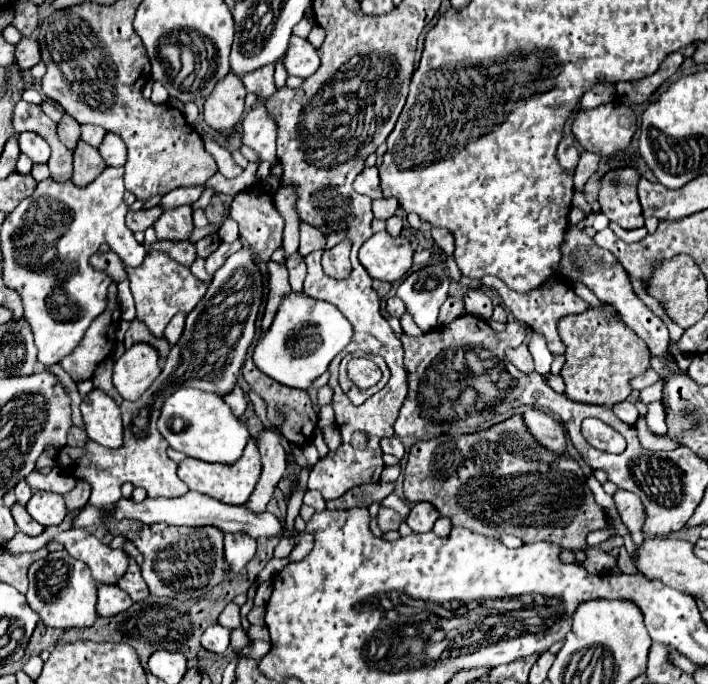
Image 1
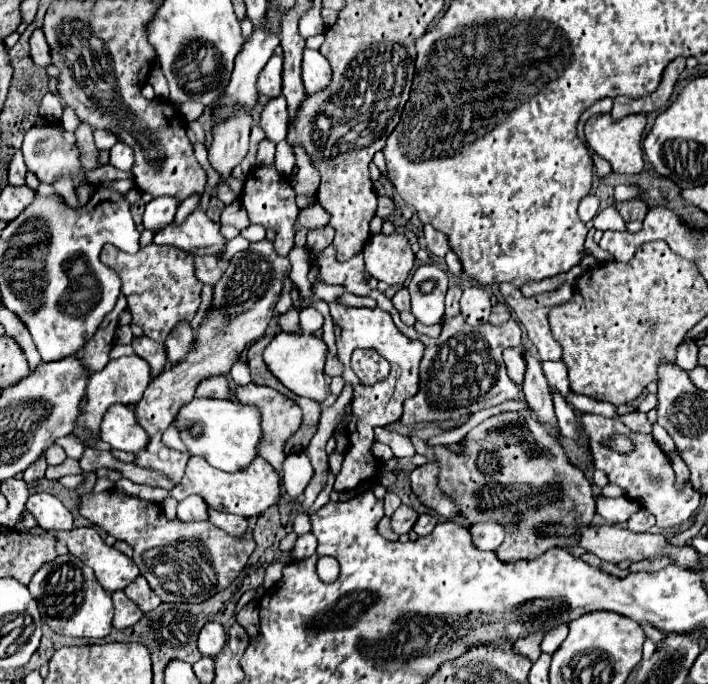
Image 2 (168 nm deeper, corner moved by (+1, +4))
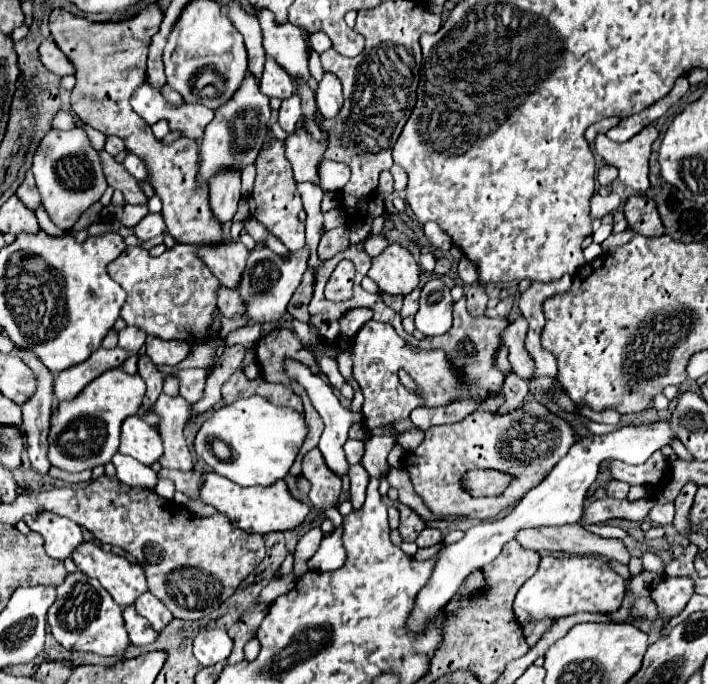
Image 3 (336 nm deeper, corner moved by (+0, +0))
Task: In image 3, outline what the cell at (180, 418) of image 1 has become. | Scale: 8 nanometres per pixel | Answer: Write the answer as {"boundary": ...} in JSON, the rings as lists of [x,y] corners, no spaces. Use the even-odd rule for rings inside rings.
{"boundary":[[[252,396],[214,410],[212,416],[200,426],[194,438],[194,450],[214,472],[240,486],[268,486],[288,474],[306,432],[306,422],[298,412],[274,406],[266,398]],[[212,440],[228,444],[232,452],[228,462],[222,462],[212,454]]]}

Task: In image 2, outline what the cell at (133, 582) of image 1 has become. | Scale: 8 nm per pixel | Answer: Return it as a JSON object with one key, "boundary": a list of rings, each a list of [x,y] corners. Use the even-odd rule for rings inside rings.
{"boundary":[[[139,576],[135,582],[131,582],[127,588],[125,588],[125,594],[143,610],[143,612],[149,612],[149,610],[155,610],[161,600],[159,596],[149,588],[147,580],[143,576]]]}

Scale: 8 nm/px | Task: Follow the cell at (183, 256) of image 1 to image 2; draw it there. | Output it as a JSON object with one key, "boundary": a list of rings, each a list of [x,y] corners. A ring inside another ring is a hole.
{"boundary":[[[195,256],[195,270],[197,270],[197,278],[209,286],[215,286],[223,276],[219,268],[219,260],[213,256]]]}

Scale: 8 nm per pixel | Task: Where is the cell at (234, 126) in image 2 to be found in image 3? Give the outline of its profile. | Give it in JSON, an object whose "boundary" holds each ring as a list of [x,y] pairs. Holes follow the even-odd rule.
{"boundary":[[[218,172],[210,180],[210,208],[220,222],[232,220],[240,200],[240,172]]]}

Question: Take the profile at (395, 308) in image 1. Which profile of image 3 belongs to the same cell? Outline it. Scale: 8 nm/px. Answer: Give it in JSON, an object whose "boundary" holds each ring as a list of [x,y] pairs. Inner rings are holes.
{"boundary":[[[416,288],[416,290],[412,290],[410,294],[404,296],[404,306],[400,310],[402,318],[416,314],[416,310],[418,310],[418,298],[420,298],[420,288]]]}

